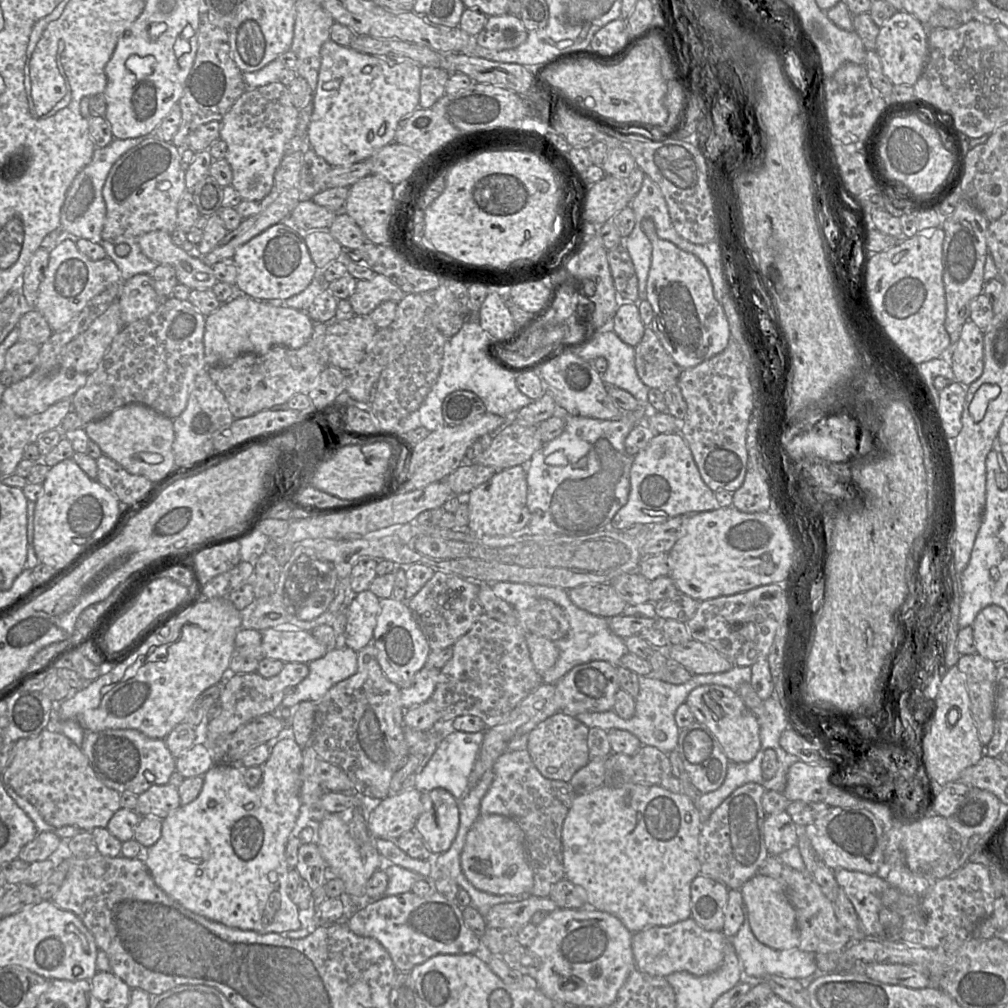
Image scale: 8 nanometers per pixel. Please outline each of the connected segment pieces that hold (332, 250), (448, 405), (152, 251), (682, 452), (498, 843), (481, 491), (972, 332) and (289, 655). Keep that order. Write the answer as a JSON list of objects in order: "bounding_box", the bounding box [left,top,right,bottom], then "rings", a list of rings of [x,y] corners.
[{"bounding_box":[305,230,344,269],"rings":[[[313,230],[305,234],[305,244],[316,268],[325,269],[344,256],[344,248],[328,230]]]},{"bounding_box":[442,390,487,426],"rings":[[[468,390],[449,394],[442,404],[442,416],[447,426],[470,423],[487,413],[483,401]]]},{"bounding_box":[137,231,218,289],"rings":[[[152,231],[137,237],[141,252],[158,264],[174,268],[178,283],[189,289],[211,289],[218,281],[212,266],[205,264],[202,256],[187,252],[175,245],[171,234],[165,231]]]},{"bounding_box":[610,433,719,529],"rings":[[[678,433],[656,434],[635,456],[630,470],[627,503],[616,513],[610,525],[625,529],[635,524],[655,524],[672,517],[719,509],[713,492],[703,481],[692,452]]]},{"bounding_box":[461,815,534,896],"rings":[[[480,815],[467,833],[461,853],[461,869],[469,882],[478,890],[495,895],[525,896],[534,884],[533,871],[526,858],[525,835],[513,819],[499,815]]]},{"bounding_box":[468,465,528,537],"rings":[[[522,465],[497,471],[487,482],[468,493],[468,528],[476,537],[505,536],[528,526],[527,473]]]},{"bounding_box":[946,319,984,386],"rings":[[[968,319],[962,326],[956,345],[946,354],[957,382],[969,386],[984,367],[984,333]]]},{"bounding_box":[260,628,327,664],"rings":[[[267,628],[260,631],[263,657],[284,663],[300,662],[308,664],[323,657],[327,648],[319,643],[310,631],[300,629]]]}]

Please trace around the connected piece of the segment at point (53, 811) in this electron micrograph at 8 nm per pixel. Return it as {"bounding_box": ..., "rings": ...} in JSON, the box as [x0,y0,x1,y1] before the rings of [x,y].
{"bounding_box":[1,728,121,831],"rings":[[[51,728],[44,729],[36,737],[20,739],[15,743],[8,765],[1,773],[1,780],[28,800],[56,828],[73,826],[84,831],[106,828],[121,808],[121,794],[97,778],[81,747]]]}

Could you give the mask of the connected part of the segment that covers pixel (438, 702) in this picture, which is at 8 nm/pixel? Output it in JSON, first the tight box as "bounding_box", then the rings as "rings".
{"bounding_box":[432,599,569,728],"rings":[[[537,599],[531,612],[524,609],[516,611],[516,623],[505,624],[483,613],[472,625],[470,630],[452,646],[452,658],[440,669],[440,674],[432,694],[440,722],[452,722],[456,717],[474,715],[481,718],[487,728],[494,727],[508,721],[513,709],[543,682],[531,661],[526,635],[534,633],[557,641],[569,632],[569,620],[563,609],[550,599]]]}

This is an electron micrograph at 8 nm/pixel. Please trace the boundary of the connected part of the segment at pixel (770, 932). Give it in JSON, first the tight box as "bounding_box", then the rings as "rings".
{"bounding_box":[740,874,799,950],"rings":[[[756,874],[741,887],[740,891],[748,910],[751,930],[760,943],[774,950],[798,948],[799,930],[796,912],[782,883],[772,877]]]}

